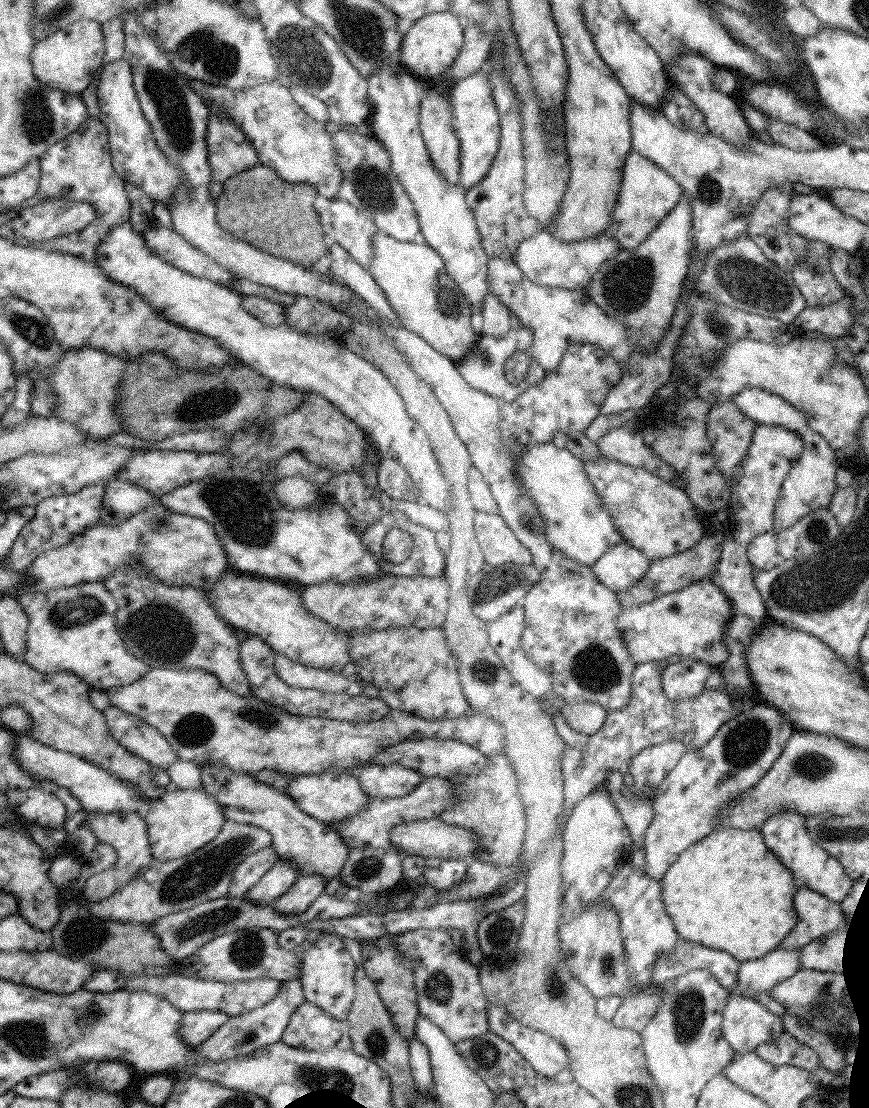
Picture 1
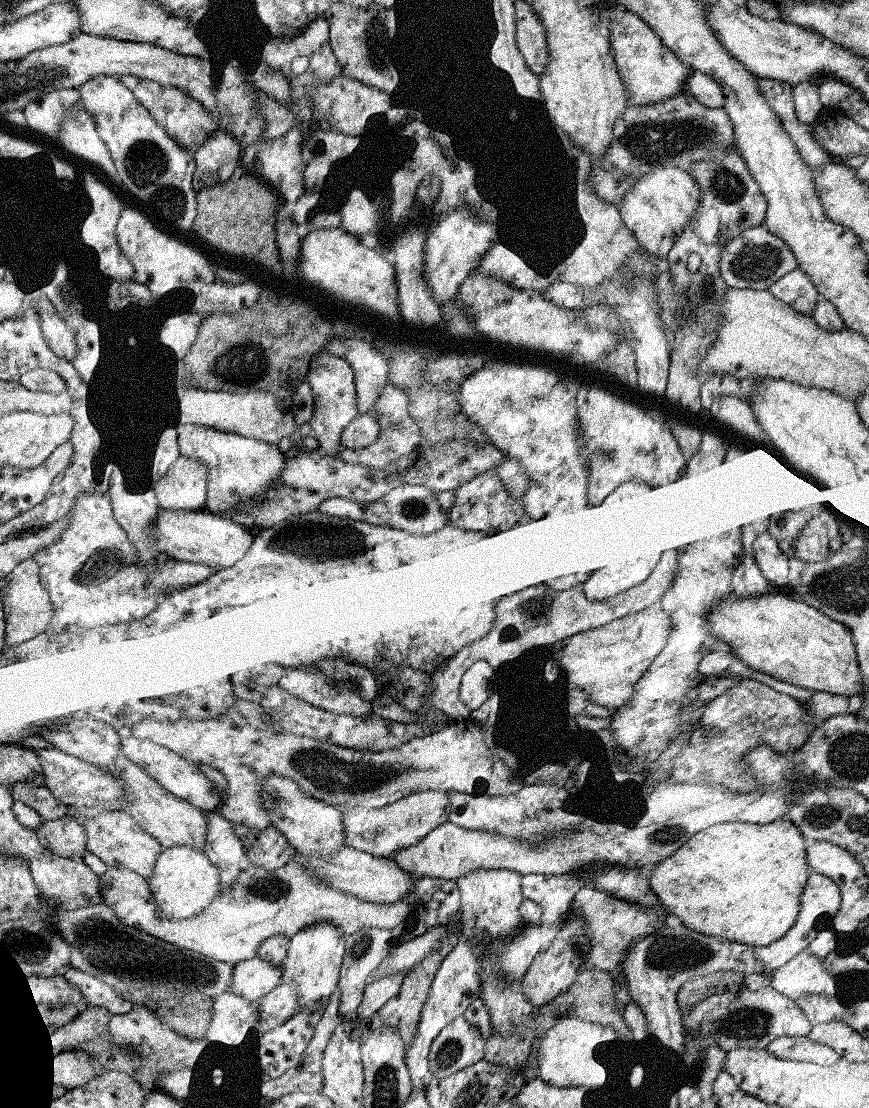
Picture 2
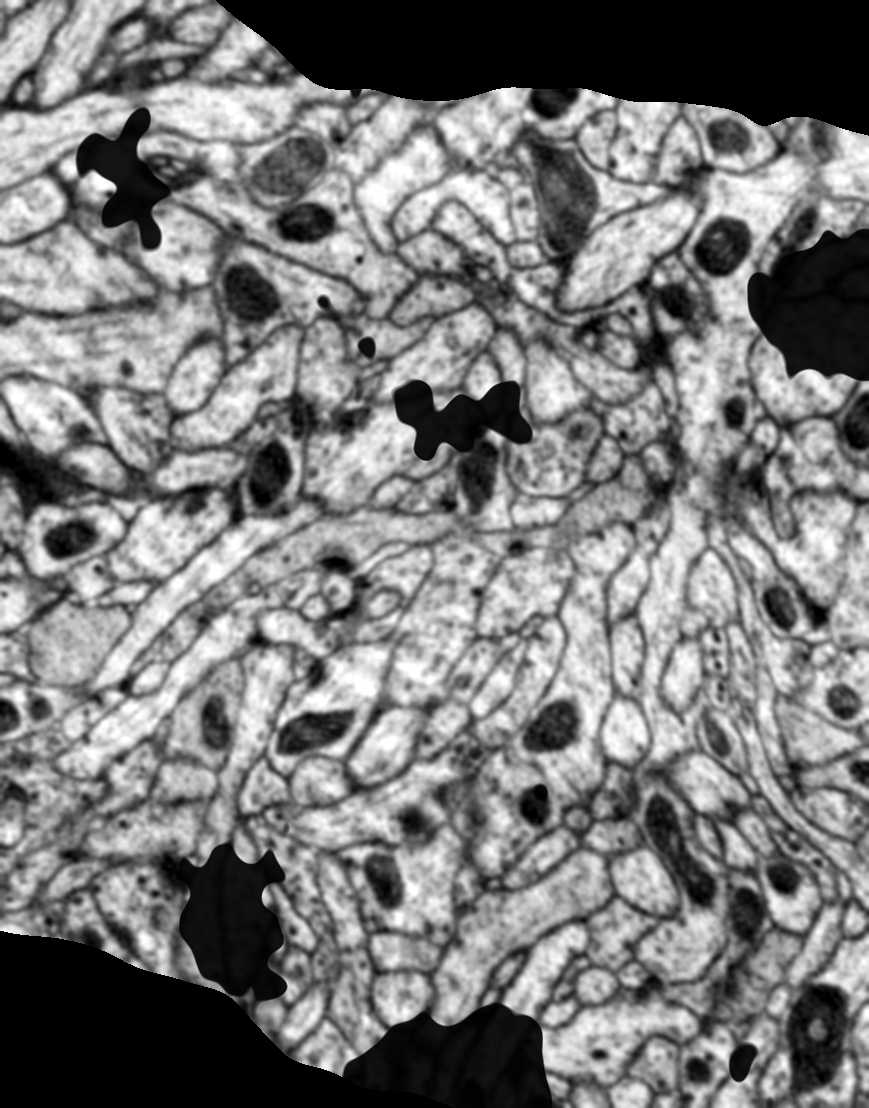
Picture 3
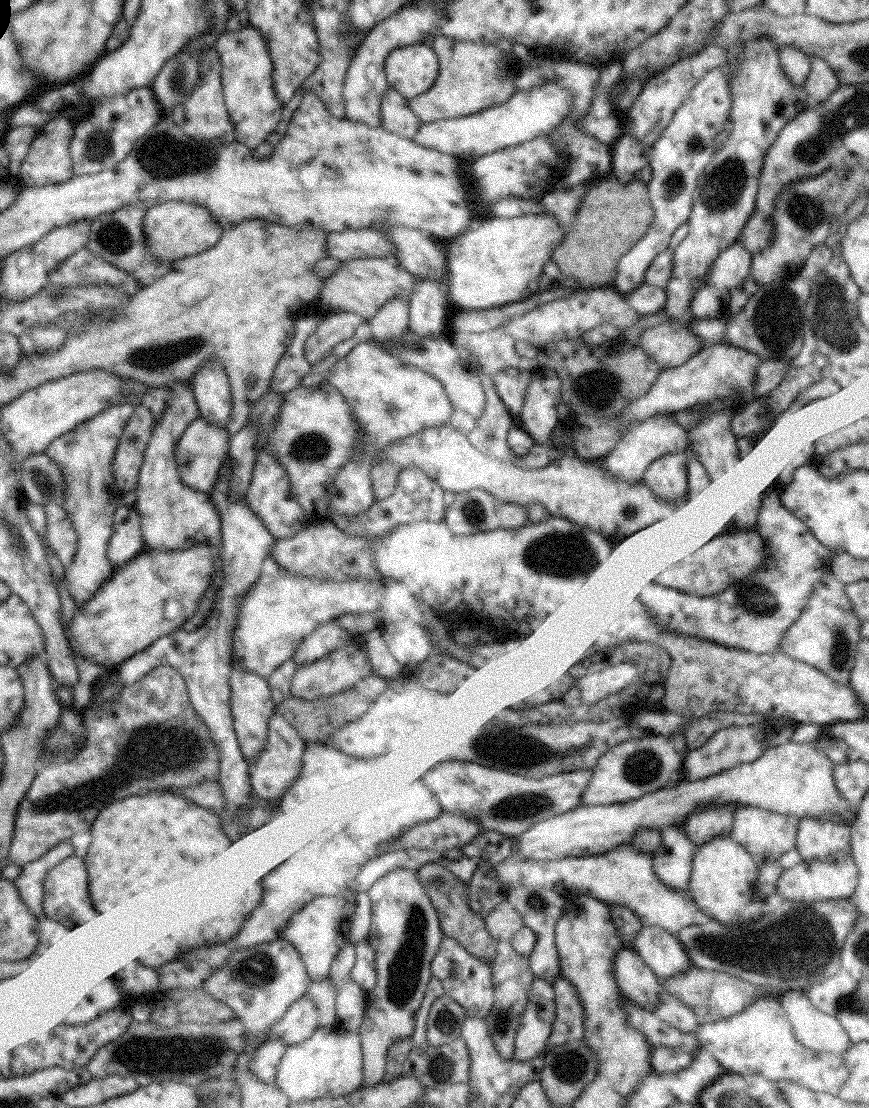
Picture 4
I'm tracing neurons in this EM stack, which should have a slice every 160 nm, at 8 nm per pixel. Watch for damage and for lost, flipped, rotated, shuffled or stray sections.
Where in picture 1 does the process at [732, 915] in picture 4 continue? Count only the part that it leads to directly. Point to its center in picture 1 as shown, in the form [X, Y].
[185, 820]

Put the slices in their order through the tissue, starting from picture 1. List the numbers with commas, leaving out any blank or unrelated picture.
1, 3, 2, 4

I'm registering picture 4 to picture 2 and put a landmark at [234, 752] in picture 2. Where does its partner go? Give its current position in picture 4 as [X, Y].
[671, 730]

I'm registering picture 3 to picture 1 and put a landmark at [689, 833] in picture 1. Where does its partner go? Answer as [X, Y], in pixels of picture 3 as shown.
[749, 378]

